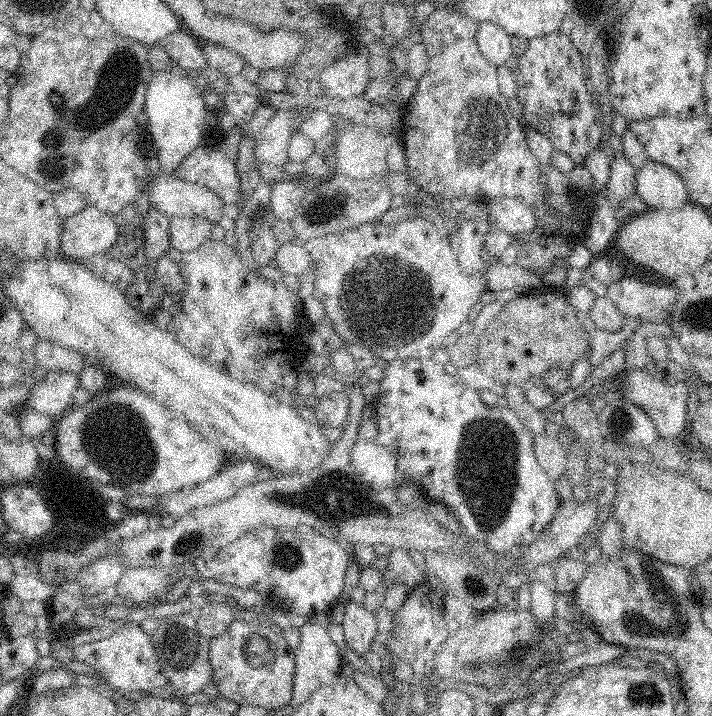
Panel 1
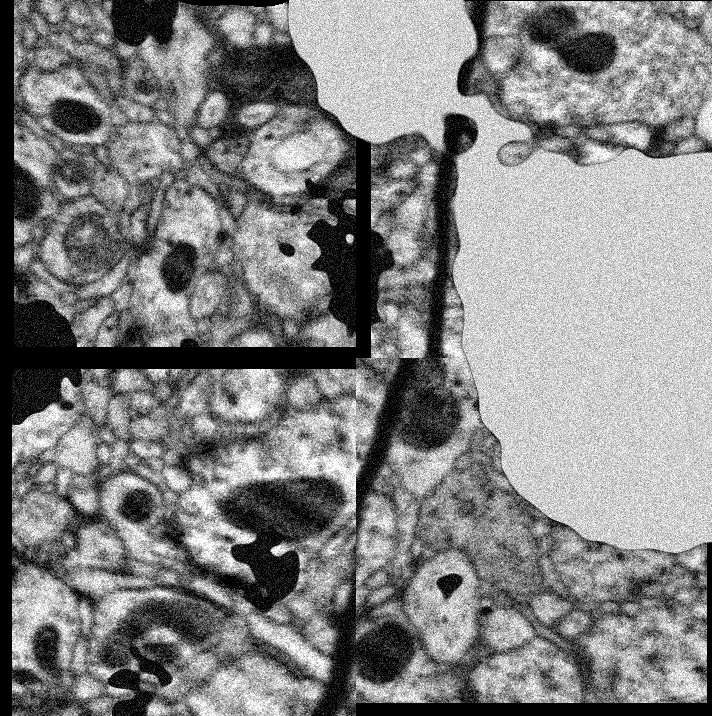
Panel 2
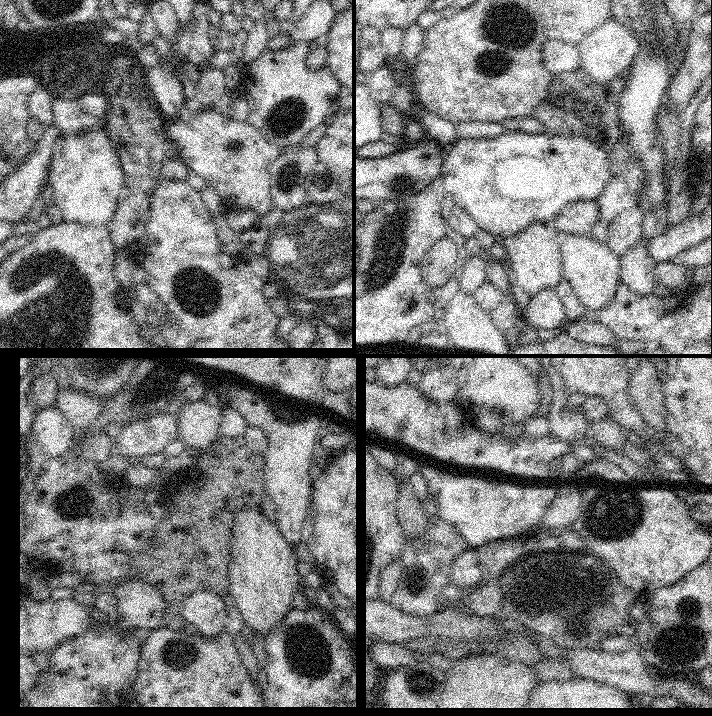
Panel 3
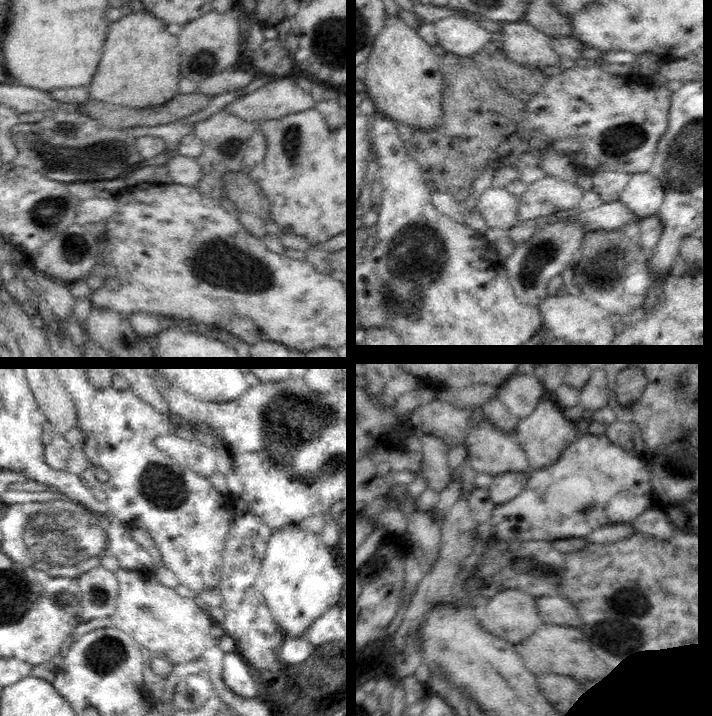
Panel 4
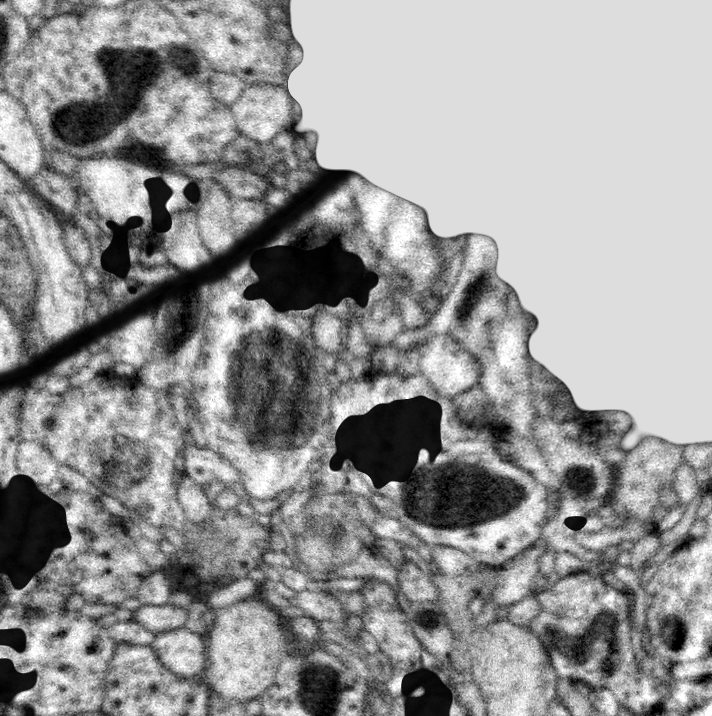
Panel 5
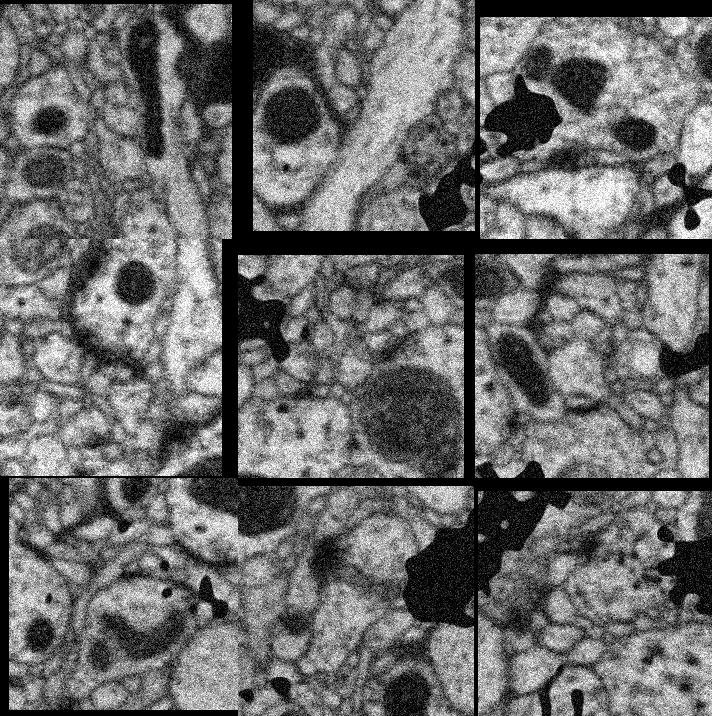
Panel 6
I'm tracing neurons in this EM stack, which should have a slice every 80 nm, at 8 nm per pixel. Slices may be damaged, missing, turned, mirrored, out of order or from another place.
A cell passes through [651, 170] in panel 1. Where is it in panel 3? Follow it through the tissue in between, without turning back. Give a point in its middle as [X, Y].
[206, 612]

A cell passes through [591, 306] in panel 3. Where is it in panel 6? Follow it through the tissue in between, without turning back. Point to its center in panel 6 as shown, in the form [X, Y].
[509, 229]

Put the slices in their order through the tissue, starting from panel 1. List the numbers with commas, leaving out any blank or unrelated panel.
1, 5, 6, 2, 4, 3

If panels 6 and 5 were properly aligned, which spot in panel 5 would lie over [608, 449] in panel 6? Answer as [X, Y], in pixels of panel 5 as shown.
[95, 417]

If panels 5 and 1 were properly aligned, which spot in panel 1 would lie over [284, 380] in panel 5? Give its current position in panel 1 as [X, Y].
[376, 311]

